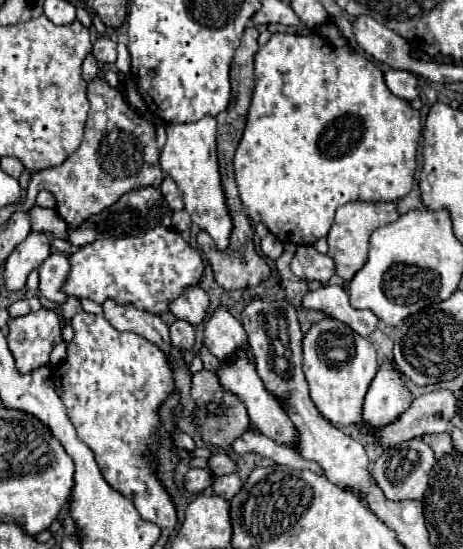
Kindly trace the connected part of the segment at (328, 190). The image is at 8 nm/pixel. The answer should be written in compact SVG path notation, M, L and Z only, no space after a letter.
M331 21L315 29L309 37L301 35L287 35L287 33L275 33L263 45L257 55L255 55L255 91L253 91L253 101L249 107L247 115L247 125L241 137L241 143L235 151L233 159L233 173L235 173L235 183L241 195L241 203L245 207L245 213L253 223L263 223L269 233L273 233L281 243L297 243L297 245L313 245L315 241L323 239L327 231L331 229L333 217L337 207L351 203L351 201L367 201L367 203L377 203L377 201L399 201L405 195L409 195L413 181L415 181L415 171L417 171L417 145L419 145L419 133L421 133L421 115L419 111L411 109L409 101L403 101L395 97L385 81L383 81L383 71L367 59L361 51L355 51L349 47L347 39L341 35L339 27Z

